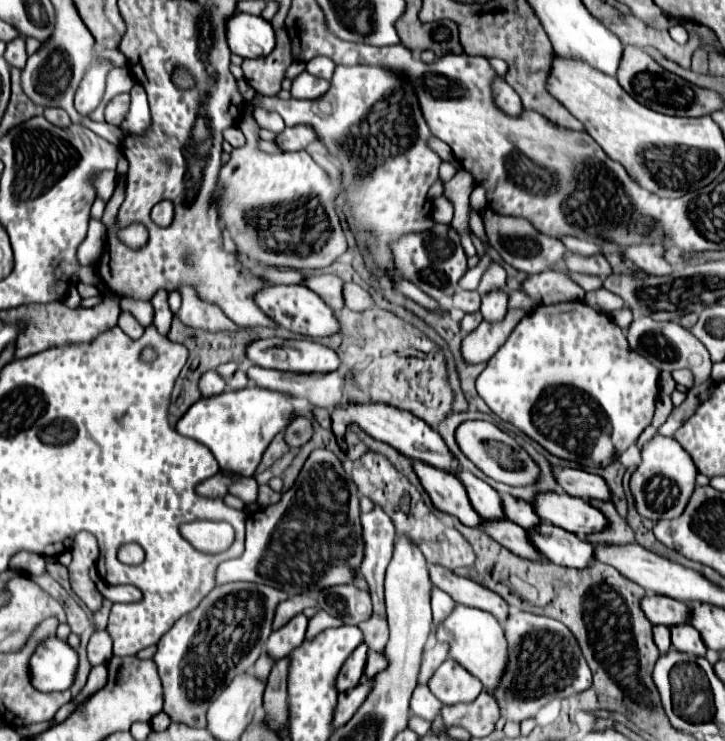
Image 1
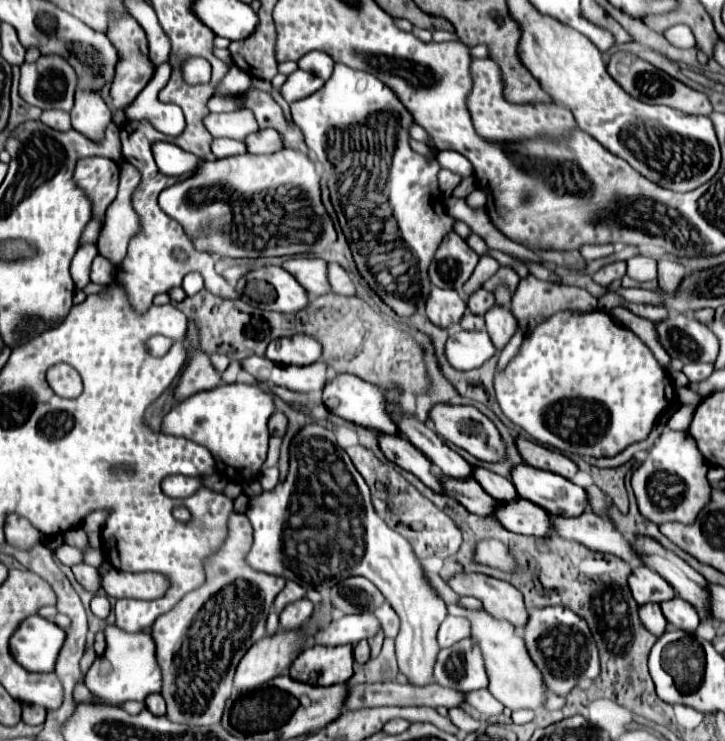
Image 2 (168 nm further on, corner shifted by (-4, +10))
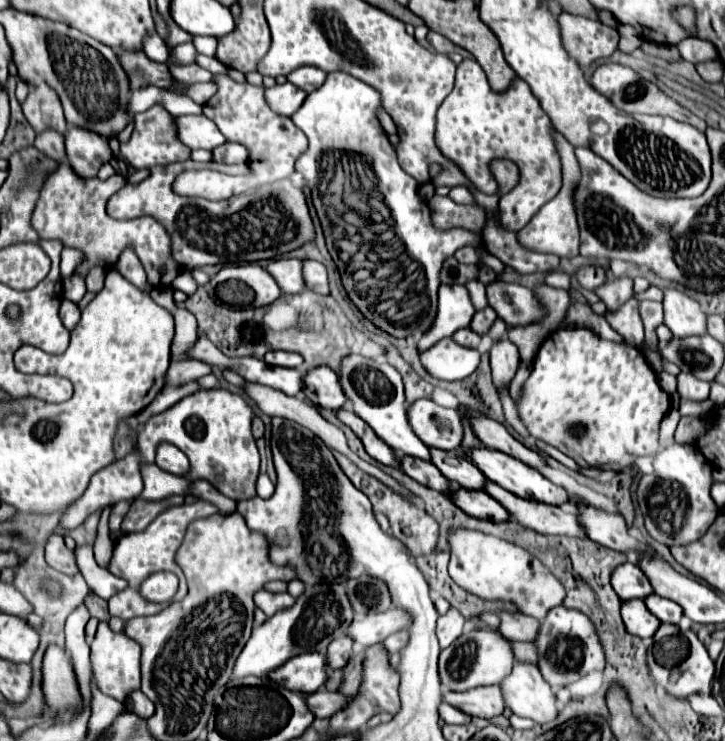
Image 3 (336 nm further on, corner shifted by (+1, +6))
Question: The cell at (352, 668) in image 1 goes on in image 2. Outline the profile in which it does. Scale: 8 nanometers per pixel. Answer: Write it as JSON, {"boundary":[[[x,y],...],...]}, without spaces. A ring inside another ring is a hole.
{"boundary":[[[353,645],[311,647],[299,653],[291,665],[291,677],[309,685],[347,683],[353,677]]]}

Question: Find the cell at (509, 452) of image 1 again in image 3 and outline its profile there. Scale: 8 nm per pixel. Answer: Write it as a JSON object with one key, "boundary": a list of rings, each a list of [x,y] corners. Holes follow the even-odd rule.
{"boundary":[[[416,399],[408,407],[410,427],[424,445],[452,451],[462,443],[462,419],[456,409],[446,409],[430,399]]]}

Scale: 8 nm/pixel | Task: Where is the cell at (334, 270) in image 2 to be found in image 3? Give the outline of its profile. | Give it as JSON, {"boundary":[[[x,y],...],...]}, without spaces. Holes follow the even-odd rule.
{"boundary":[[[306,259],[302,261],[304,265],[304,271],[302,275],[306,277],[306,289],[314,291],[314,293],[322,293],[326,295],[328,293],[328,277],[326,277],[326,267],[318,261],[312,261],[312,259]]]}

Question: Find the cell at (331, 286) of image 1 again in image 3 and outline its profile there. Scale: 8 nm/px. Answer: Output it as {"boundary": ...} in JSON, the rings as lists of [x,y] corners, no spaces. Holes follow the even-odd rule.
{"boundary":[[[272,259],[266,269],[274,277],[282,293],[300,293],[304,289],[300,259]]]}

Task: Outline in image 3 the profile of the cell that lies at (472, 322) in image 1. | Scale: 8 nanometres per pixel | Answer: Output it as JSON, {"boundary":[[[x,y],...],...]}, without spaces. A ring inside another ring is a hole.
{"boundary":[[[460,329],[460,331],[456,331],[456,333],[452,335],[452,339],[454,339],[458,345],[470,347],[470,349],[476,349],[478,343],[480,343],[480,335],[474,333],[472,329]]]}

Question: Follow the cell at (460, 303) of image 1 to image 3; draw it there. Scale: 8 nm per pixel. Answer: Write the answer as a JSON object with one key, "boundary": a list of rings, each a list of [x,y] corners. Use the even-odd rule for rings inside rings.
{"boundary":[[[486,307],[484,311],[476,311],[476,315],[474,315],[472,323],[470,323],[470,329],[474,329],[474,333],[484,335],[484,333],[488,333],[488,331],[490,331],[492,323],[496,321],[496,317],[498,317],[498,315],[494,313],[494,309],[492,309],[492,307]]]}

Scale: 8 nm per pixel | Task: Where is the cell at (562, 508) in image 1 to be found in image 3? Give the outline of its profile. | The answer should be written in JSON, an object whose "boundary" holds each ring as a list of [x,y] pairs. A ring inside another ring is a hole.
{"boundary":[[[474,447],[474,449],[468,449],[466,451],[466,457],[484,473],[486,479],[498,483],[500,487],[512,491],[514,495],[518,497],[524,497],[524,499],[536,499],[540,503],[548,503],[548,505],[562,505],[568,501],[568,495],[562,487],[550,483],[546,477],[542,477],[536,469],[532,467],[526,467],[522,461],[506,455],[506,453],[500,453],[496,449],[488,449],[488,447]]]}

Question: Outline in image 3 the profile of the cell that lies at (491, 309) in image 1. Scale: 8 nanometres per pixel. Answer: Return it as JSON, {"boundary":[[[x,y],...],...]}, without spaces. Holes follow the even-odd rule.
{"boundary":[[[508,339],[494,343],[490,349],[490,365],[492,365],[492,381],[496,389],[510,387],[510,381],[514,379],[520,367],[518,347]]]}

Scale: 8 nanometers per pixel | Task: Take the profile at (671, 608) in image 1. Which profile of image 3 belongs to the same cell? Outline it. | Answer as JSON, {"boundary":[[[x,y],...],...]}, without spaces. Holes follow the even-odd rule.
{"boundary":[[[626,561],[614,569],[610,583],[622,601],[644,599],[652,593],[652,585],[646,579],[646,575],[640,571],[638,565],[634,565],[630,561]]]}

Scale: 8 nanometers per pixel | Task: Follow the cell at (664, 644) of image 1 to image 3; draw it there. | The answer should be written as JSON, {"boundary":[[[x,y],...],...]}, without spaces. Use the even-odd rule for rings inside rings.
{"boundary":[[[634,599],[634,601],[622,601],[622,619],[626,629],[632,635],[638,635],[642,639],[652,637],[660,625],[660,621],[646,609],[642,599]]]}

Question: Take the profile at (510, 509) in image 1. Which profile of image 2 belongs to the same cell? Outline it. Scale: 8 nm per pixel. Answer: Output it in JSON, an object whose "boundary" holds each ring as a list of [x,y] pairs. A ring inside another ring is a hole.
{"boundary":[[[475,467],[473,479],[479,481],[479,485],[483,485],[483,489],[487,489],[487,493],[491,497],[495,497],[497,501],[515,501],[515,499],[519,499],[517,491],[515,491],[515,485],[509,479],[491,473],[489,469]]]}

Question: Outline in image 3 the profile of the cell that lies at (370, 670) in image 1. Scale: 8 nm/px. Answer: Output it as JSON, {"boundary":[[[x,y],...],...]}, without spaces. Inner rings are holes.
{"boundary":[[[350,637],[334,639],[326,651],[326,665],[332,669],[342,669],[348,663],[350,655],[352,655],[352,639]]]}

